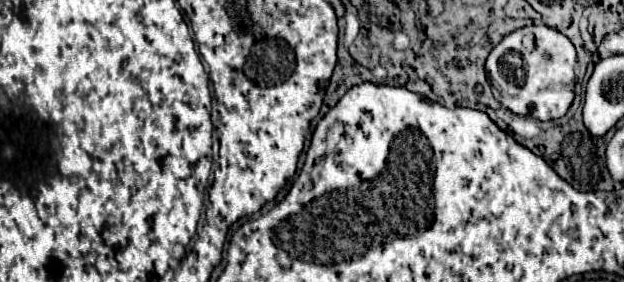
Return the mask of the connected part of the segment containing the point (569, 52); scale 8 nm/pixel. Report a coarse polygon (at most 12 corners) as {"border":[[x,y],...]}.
{"border":[[547,25],[485,61],[495,99],[539,121],[573,103],[577,53]]}

